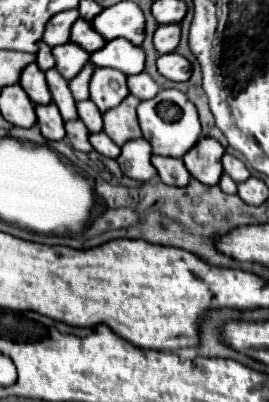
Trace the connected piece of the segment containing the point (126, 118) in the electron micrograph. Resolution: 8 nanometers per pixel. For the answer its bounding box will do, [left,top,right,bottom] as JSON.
[103,96,141,146]

